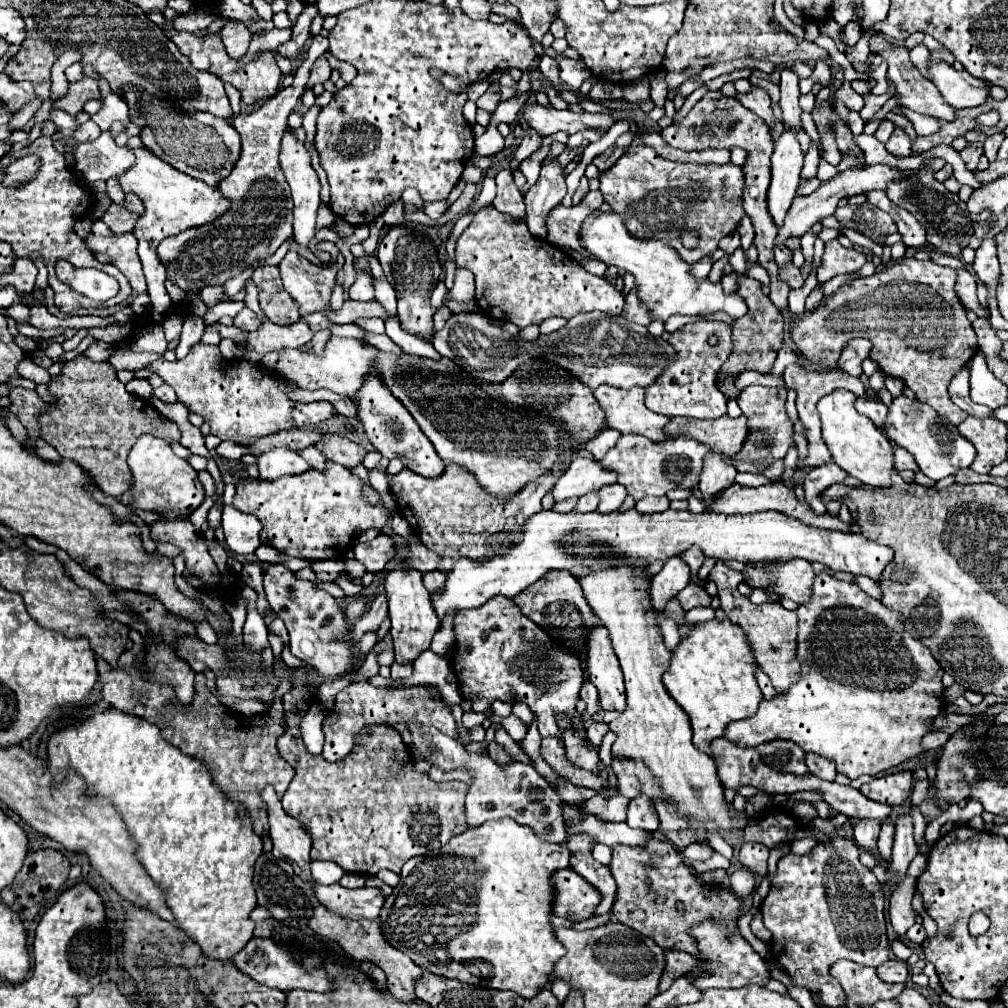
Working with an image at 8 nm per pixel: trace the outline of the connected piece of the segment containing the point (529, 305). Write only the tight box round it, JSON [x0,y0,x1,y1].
[455,207,625,329]

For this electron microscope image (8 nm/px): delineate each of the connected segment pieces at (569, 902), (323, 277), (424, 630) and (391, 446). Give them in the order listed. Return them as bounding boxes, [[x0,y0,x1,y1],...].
[[551,869,601,921],[279,251,337,313],[385,559,439,663],[353,373,445,477]]

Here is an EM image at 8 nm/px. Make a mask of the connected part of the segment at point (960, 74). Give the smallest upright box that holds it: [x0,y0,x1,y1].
[927,61,987,109]

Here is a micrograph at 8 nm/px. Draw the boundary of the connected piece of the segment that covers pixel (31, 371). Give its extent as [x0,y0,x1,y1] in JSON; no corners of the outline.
[19,359,51,385]

